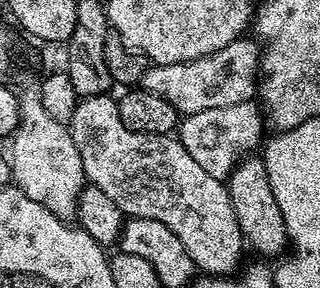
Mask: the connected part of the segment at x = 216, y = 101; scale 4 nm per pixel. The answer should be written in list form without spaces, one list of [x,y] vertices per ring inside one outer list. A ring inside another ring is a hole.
[[[240,38],[229,42],[229,46],[196,60],[151,64],[143,71],[138,87],[149,90],[149,94],[165,98],[165,102],[169,102],[173,110],[184,117],[201,114],[201,110],[217,110],[225,106],[237,106],[246,100],[254,101],[260,79],[260,45],[254,39]]]

